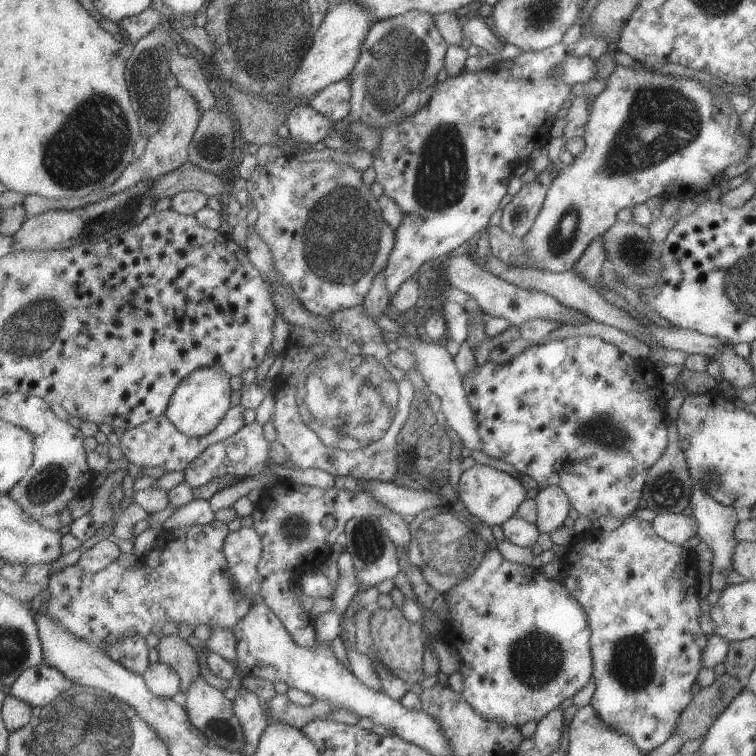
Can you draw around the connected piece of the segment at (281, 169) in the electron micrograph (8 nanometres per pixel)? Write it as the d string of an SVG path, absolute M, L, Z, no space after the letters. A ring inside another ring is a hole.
M281 156L279 160L273 160L271 164L265 164L265 168L257 166L252 177L248 180L248 196L253 199L255 207L258 211L258 219L256 220L255 228L261 240L267 242L273 254L273 262L275 262L275 270L279 272L279 280L283 286L289 286L289 290L299 298L310 312L317 316L330 317L333 314L345 308L353 308L353 306L364 305L364 302L369 294L369 290L373 288L373 280L377 278L379 272L383 272L388 267L390 262L391 252L393 252L393 244L396 243L396 233L393 228L387 224L387 220L383 218L379 198L375 198L371 194L369 185L365 185L362 178L363 170L355 170L351 164L337 163L328 160L315 160L313 162L299 162L293 157Z

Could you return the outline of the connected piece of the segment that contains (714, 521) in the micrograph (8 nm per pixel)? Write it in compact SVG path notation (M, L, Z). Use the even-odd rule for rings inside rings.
M692 486L691 495L689 496L689 505L692 513L690 514L697 523L697 538L704 542L713 558L711 558L711 573L709 574L711 591L719 592L721 588L728 586L727 584L727 572L732 570L731 554L733 554L733 548L737 543L733 538L733 530L737 526L737 522L740 522L738 511L718 504L709 496L705 494L701 488Z

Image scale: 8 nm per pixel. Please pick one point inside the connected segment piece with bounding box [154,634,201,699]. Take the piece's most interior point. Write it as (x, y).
(173, 650)

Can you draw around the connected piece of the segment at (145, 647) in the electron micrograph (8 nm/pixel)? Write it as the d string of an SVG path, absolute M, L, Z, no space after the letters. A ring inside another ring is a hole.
M131 636L109 648L109 656L136 674L144 675L151 665L151 645L146 638Z

